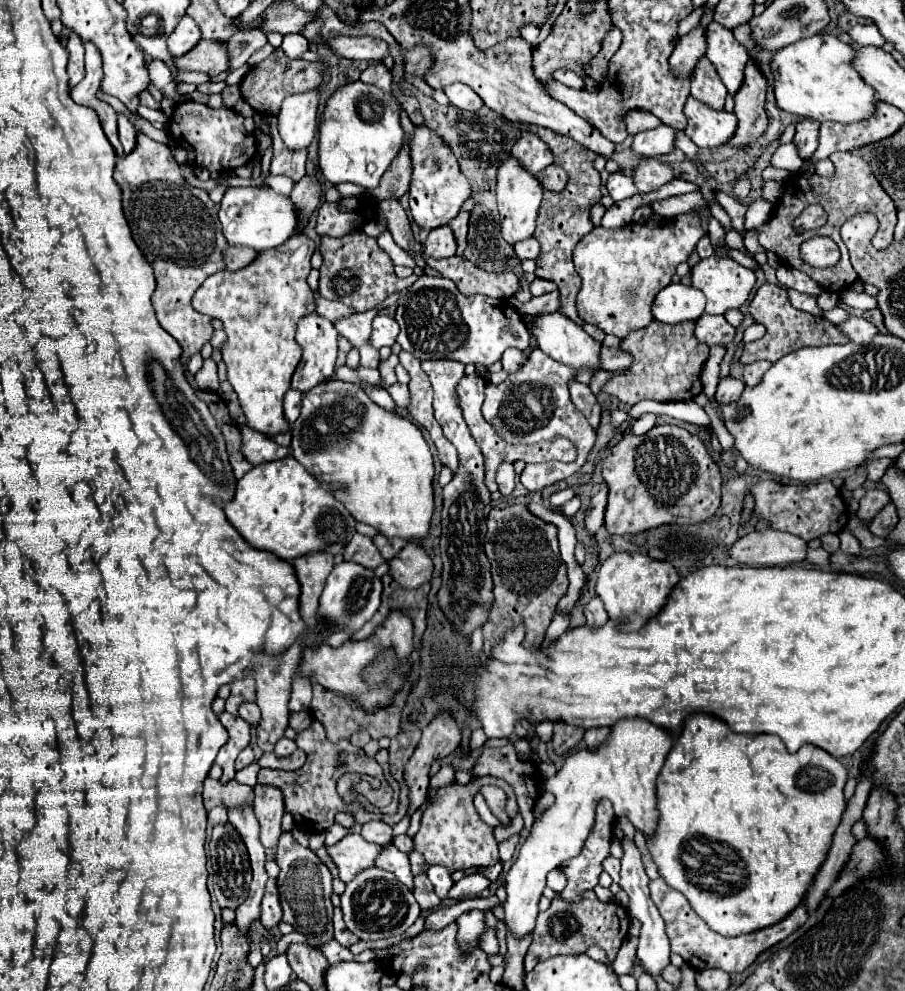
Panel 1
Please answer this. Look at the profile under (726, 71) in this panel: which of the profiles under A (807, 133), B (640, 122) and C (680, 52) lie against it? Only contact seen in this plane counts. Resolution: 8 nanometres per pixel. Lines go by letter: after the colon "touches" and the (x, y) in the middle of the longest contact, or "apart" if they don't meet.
A: apart
B: apart
C: touches (705, 41)

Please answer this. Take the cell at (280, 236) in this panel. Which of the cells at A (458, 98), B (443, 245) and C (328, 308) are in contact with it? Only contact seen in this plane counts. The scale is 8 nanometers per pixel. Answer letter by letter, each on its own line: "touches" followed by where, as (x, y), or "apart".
A: apart
B: apart
C: apart

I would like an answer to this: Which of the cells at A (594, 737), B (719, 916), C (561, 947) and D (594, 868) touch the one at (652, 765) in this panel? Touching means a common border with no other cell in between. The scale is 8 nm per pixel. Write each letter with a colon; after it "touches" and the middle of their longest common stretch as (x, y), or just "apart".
A: touches (600, 745)
B: touches (656, 790)
C: touches (535, 921)
D: touches (592, 826)

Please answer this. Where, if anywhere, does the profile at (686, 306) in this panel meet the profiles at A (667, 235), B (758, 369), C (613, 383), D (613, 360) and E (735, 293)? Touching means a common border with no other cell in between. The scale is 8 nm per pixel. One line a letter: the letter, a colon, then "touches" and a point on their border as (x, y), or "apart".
A: touches (654, 298)
B: apart
C: touches (674, 324)
D: apart
E: touches (703, 294)

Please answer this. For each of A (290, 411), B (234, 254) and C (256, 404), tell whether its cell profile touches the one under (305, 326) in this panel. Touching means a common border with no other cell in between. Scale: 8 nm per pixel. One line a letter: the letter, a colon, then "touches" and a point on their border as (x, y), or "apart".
A: touches (296, 390)
B: apart
C: touches (299, 346)

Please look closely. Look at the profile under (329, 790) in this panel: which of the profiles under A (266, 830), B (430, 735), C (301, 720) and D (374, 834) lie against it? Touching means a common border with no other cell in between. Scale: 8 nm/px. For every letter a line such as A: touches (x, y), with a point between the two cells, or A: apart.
A: touches (279, 790)
B: touches (407, 795)
C: touches (307, 727)
D: touches (378, 820)

